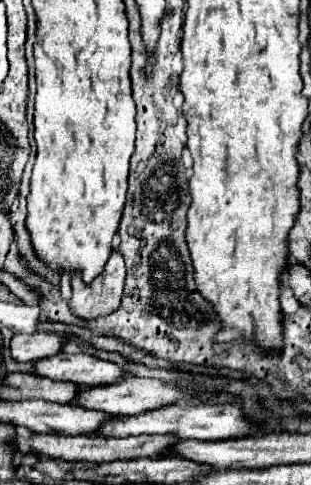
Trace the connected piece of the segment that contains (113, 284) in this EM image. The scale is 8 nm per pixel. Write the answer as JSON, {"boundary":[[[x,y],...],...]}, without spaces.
{"boundary":[[[118,250],[110,254],[106,268],[90,284],[82,284],[80,276],[72,276],[72,298],[70,298],[72,312],[86,320],[110,314],[120,304],[124,278],[126,266]]]}

